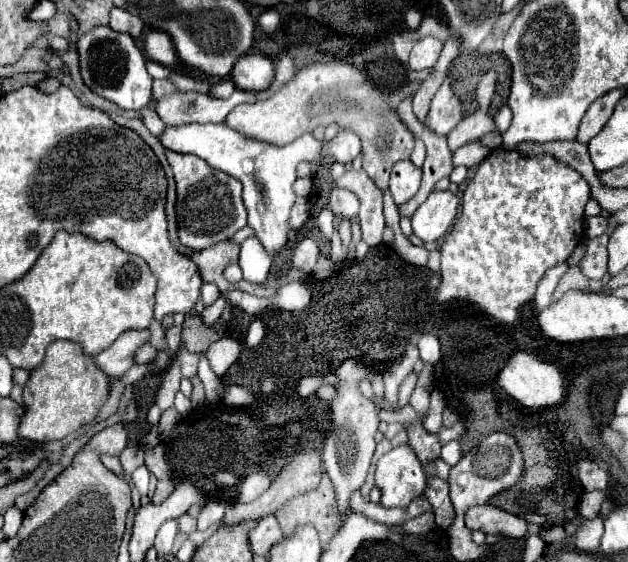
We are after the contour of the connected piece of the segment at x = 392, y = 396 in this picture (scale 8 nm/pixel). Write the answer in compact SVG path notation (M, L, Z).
M408 344L406 352L388 368L388 372L384 374L384 386L386 386L386 400L390 402L390 412L398 412L402 410L398 404L398 390L402 380L412 372L414 364L418 360L418 346L416 344Z

